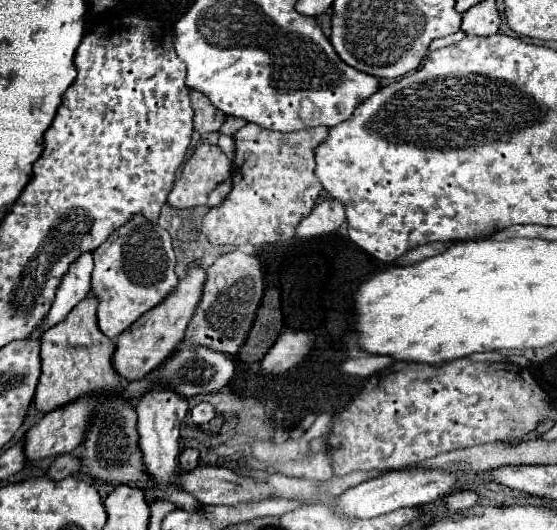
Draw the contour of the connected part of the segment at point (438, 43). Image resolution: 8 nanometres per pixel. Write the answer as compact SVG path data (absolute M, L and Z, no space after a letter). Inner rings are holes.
M458 31L458 33L454 33L454 35L448 35L448 37L442 37L442 39L434 39L432 43L430 43L430 51L436 51L436 49L442 49L442 47L446 47L446 45L452 45L452 43L458 43L460 39L464 39L466 35L462 33L462 31Z

